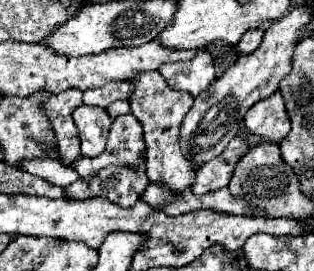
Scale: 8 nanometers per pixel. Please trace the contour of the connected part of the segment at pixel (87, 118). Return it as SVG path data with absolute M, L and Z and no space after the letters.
M79 106L73 112L73 120L79 128L79 140L81 140L81 154L83 156L99 156L109 140L111 130L111 118L105 108L99 106Z

